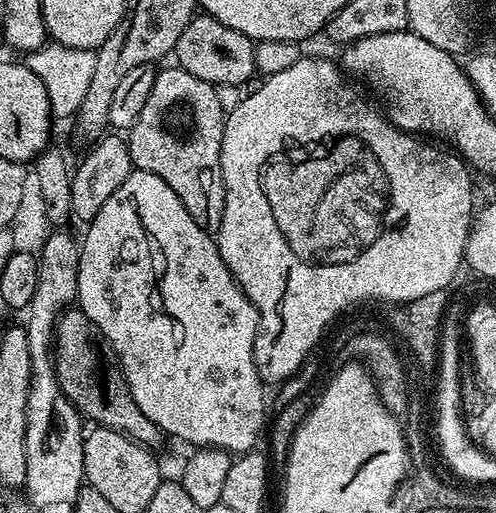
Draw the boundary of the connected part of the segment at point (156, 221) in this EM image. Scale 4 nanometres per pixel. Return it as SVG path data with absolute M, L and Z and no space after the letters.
M132 169L125 184L121 184L121 188L117 188L117 192L113 192L113 196L105 200L101 212L97 212L97 216L93 216L93 220L86 223L85 230L87 230L87 235L81 238L79 248L77 306L111 342L123 367L124 376L127 378L137 407L141 408L141 412L165 435L180 438L181 441L188 442L191 448L226 450L232 456L254 451L255 441L258 440L262 430L264 433L265 423L269 418L267 402L263 399L265 383L255 367L255 337L259 331L259 313L255 305L244 296L243 289L229 272L225 260L221 260L218 241L208 231L201 229L197 220L193 220L193 216L189 216L177 192L173 192L173 188L169 188L169 184L161 180L161 176L136 169Z

